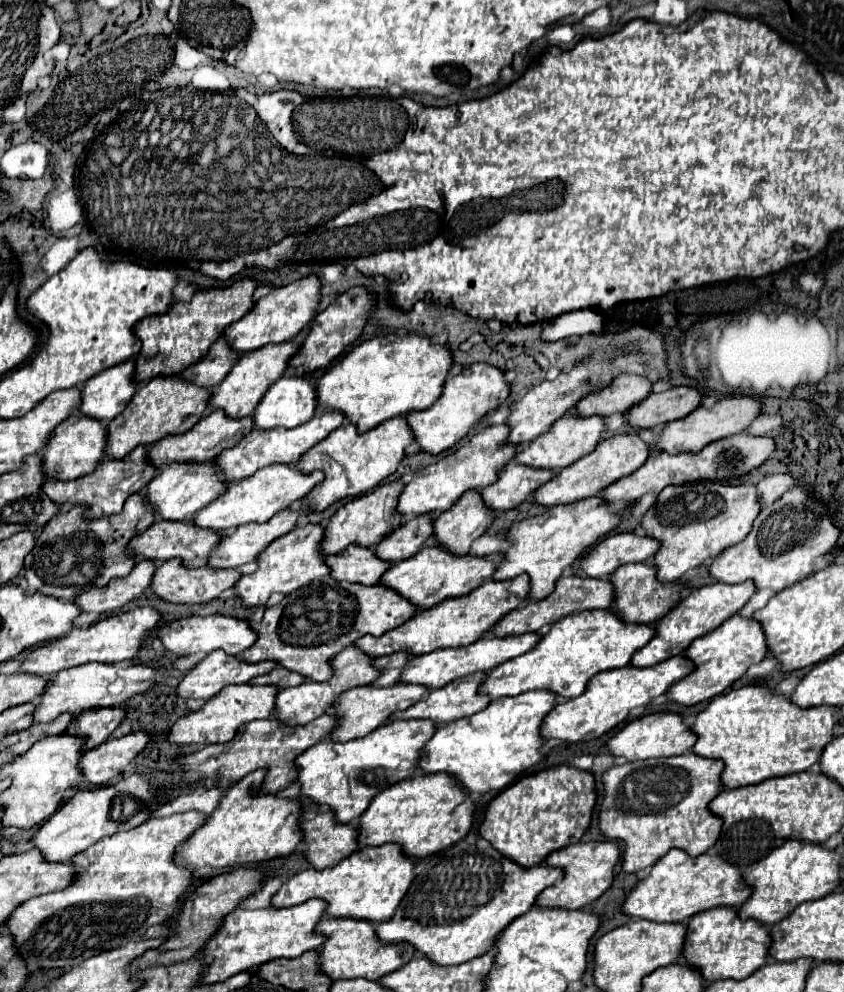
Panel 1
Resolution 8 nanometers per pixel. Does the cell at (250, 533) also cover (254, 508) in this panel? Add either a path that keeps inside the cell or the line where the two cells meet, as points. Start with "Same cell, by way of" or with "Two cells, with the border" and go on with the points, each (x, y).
Two cells, with the border (220, 534), (242, 527), (242, 525), (248, 523), (266, 522), (275, 516), (277, 512), (289, 509)

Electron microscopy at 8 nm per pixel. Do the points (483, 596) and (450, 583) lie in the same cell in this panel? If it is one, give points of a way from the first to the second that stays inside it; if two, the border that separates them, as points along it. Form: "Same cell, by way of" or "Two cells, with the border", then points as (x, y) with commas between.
Two cells, with the border (416, 611), (428, 610), (437, 606), (437, 604), (443, 603), (445, 600), (466, 596), (471, 590), (479, 588), (487, 580), (490, 580)

